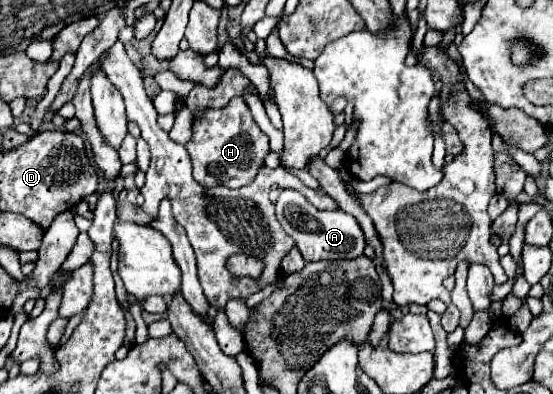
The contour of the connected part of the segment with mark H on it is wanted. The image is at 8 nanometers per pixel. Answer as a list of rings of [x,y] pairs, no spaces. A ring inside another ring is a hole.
[[[232,97],[230,103],[222,109],[204,109],[202,117],[192,121],[192,137],[190,141],[184,145],[190,161],[192,161],[192,175],[194,181],[204,185],[204,187],[216,187],[216,185],[226,185],[232,189],[238,189],[246,183],[250,183],[254,179],[254,173],[258,173],[258,169],[264,165],[264,155],[268,153],[268,137],[258,129],[258,125],[254,123],[250,109],[246,107],[242,97]]]

